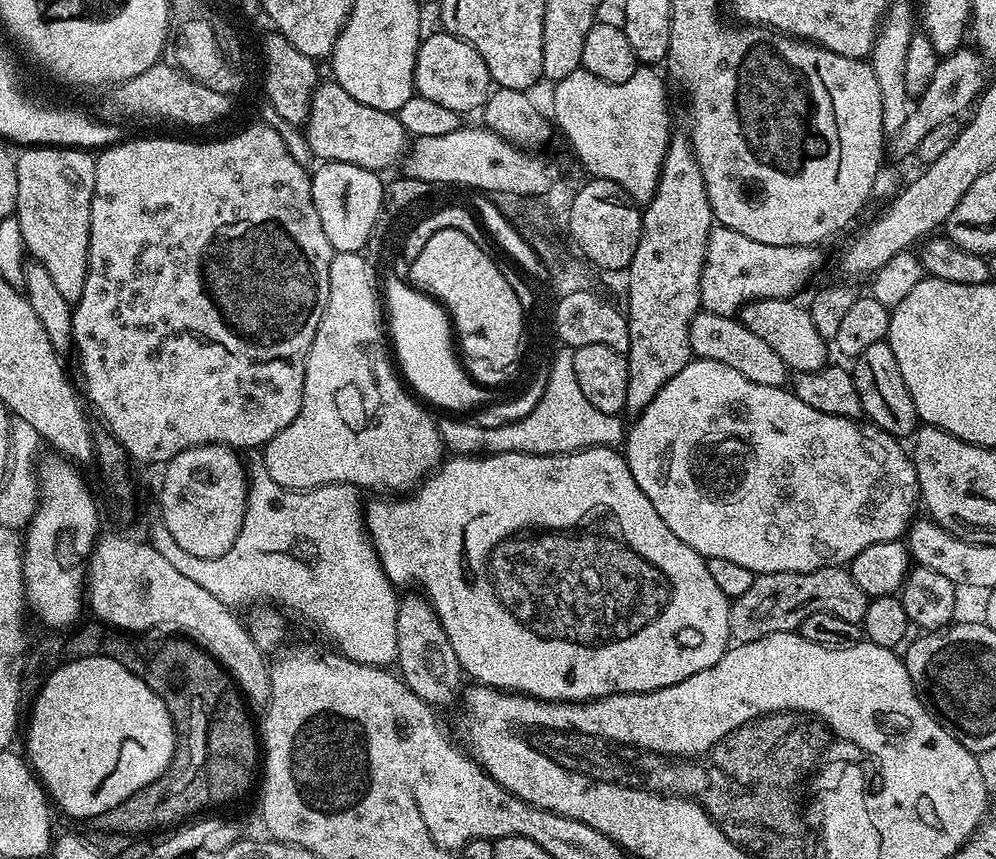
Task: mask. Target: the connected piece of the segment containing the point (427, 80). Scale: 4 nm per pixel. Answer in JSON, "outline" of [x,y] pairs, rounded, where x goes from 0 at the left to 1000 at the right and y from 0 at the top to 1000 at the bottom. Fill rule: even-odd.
{"outline":[[[439,35],[435,42],[427,41],[422,48],[416,77],[416,95],[417,106],[432,114],[432,119],[440,119],[440,123],[448,123],[448,128],[453,130],[469,133],[477,126],[478,129],[485,127],[492,111],[494,87],[488,81],[488,72],[484,72],[484,63],[480,63],[476,54],[464,44]]]}

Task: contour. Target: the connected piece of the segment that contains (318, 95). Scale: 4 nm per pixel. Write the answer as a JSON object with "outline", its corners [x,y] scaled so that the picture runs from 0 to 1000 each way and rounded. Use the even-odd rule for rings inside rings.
{"outline":[[[328,97],[318,99],[307,141],[307,157],[314,183],[321,189],[351,189],[379,203],[398,190],[399,194],[412,168],[411,156],[404,147],[401,134],[376,128],[359,119],[359,114],[351,114],[341,98]]]}

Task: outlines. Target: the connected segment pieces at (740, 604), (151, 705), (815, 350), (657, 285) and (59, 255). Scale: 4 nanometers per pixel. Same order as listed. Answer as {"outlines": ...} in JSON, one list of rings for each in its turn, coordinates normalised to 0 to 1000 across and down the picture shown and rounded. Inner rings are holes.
{"outlines":[[[[847,659],[816,666],[769,666],[760,669],[757,682],[749,692],[734,700],[731,738],[741,750],[757,747],[778,736],[800,735],[813,715],[837,715],[849,724],[866,728],[872,697]]],[[[90,764],[61,772],[39,797],[40,807],[28,838],[26,884],[37,908],[44,914],[49,932],[66,949],[91,956],[159,908],[179,880],[179,853],[166,811],[157,807],[144,789],[112,765]]],[[[795,347],[755,349],[743,360],[741,371],[749,380],[749,384],[754,384],[760,393],[767,395],[781,411],[781,417],[785,417],[785,421],[789,421],[789,426],[796,434],[821,431],[832,423],[831,405],[833,410],[833,400],[821,389],[812,360],[806,353],[805,355],[799,353],[803,352]]],[[[681,156],[674,159],[669,184],[665,189],[663,211],[659,225],[651,234],[645,247],[643,258],[643,281],[641,291],[637,291],[637,300],[629,314],[631,321],[631,383],[633,384],[633,403],[631,416],[631,444],[629,445],[628,476],[642,477],[648,475],[681,435],[681,431],[689,427],[695,418],[693,403],[693,375],[700,363],[704,362],[703,325],[705,310],[711,290],[711,275],[717,264],[717,253],[713,231],[709,226],[709,212],[705,212],[705,203],[698,182],[695,180],[695,165],[690,157]]],[[[28,170],[21,177],[24,178],[16,182],[18,231],[15,260],[22,263],[27,297],[46,310],[62,347],[74,352],[82,342],[88,318],[96,182],[88,175],[59,170]]]]}

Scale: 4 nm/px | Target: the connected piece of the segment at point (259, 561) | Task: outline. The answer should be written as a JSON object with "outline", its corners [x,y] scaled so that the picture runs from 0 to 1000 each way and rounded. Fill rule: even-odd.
{"outline":[[[257,542],[257,546],[252,546],[251,549],[247,598],[243,603],[243,617],[239,617],[239,626],[235,626],[235,636],[231,636],[231,640],[227,640],[227,645],[223,645],[219,650],[207,650],[200,653],[199,674],[203,687],[211,687],[211,692],[215,692],[215,696],[219,696],[225,704],[234,710],[240,709],[240,703],[257,705],[262,700],[268,701],[281,710],[290,708],[291,711],[298,712],[303,721],[310,722],[315,730],[322,731],[338,750],[334,751],[349,768],[354,768],[360,773],[377,773],[379,775],[397,774],[398,758],[400,757],[400,710],[402,709],[400,689],[388,673],[388,668],[382,658],[382,651],[373,634],[373,626],[369,623],[369,612],[365,608],[366,588],[363,582],[361,587],[361,577],[362,574],[353,563],[324,563],[318,568],[306,568],[304,570],[280,568],[275,561],[275,556],[271,556],[271,552],[267,552],[264,542]]]}

